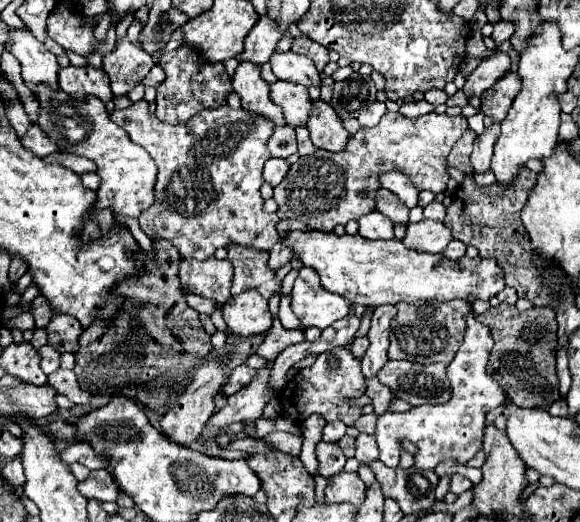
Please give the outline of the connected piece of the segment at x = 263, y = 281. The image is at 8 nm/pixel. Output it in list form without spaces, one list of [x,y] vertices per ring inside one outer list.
[[[231,245],[227,249],[229,261],[235,267],[231,293],[241,293],[245,289],[257,289],[265,299],[273,295],[281,295],[281,279],[277,279],[275,271],[267,265],[267,251],[247,249],[243,245]]]

